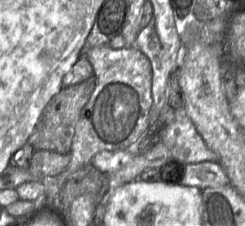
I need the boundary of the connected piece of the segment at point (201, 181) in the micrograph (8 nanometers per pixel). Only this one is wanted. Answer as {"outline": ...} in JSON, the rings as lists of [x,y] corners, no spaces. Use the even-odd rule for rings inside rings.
{"outline":[[[203,161],[184,165],[178,184],[194,186],[202,191],[209,187],[229,184],[229,178],[218,162]]]}

